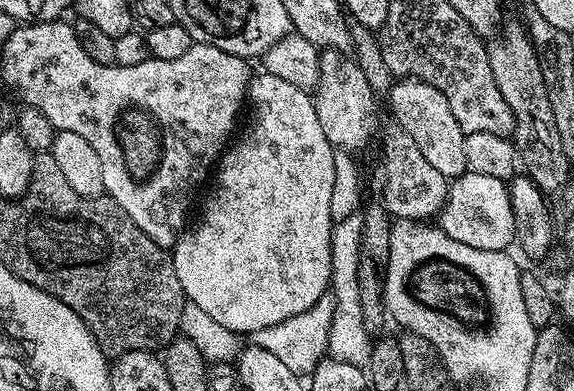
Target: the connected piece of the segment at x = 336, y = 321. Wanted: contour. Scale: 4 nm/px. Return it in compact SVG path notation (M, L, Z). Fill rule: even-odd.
M359 212L352 213L331 226L332 271L330 291L334 298L332 327L329 329L327 352L333 360L365 368L369 360L370 334L363 325L360 308L359 263L362 258L363 219Z

